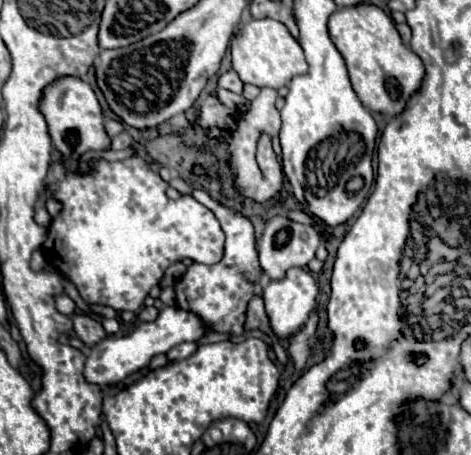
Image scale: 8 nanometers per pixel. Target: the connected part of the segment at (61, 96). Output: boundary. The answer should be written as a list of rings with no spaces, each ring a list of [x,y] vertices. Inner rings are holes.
[[[60,76],[42,92],[42,100],[38,102],[38,110],[46,116],[48,132],[52,146],[60,152],[66,166],[74,166],[76,160],[86,152],[102,152],[108,150],[110,138],[102,126],[102,110],[94,90],[88,86],[84,78],[78,76]]]

